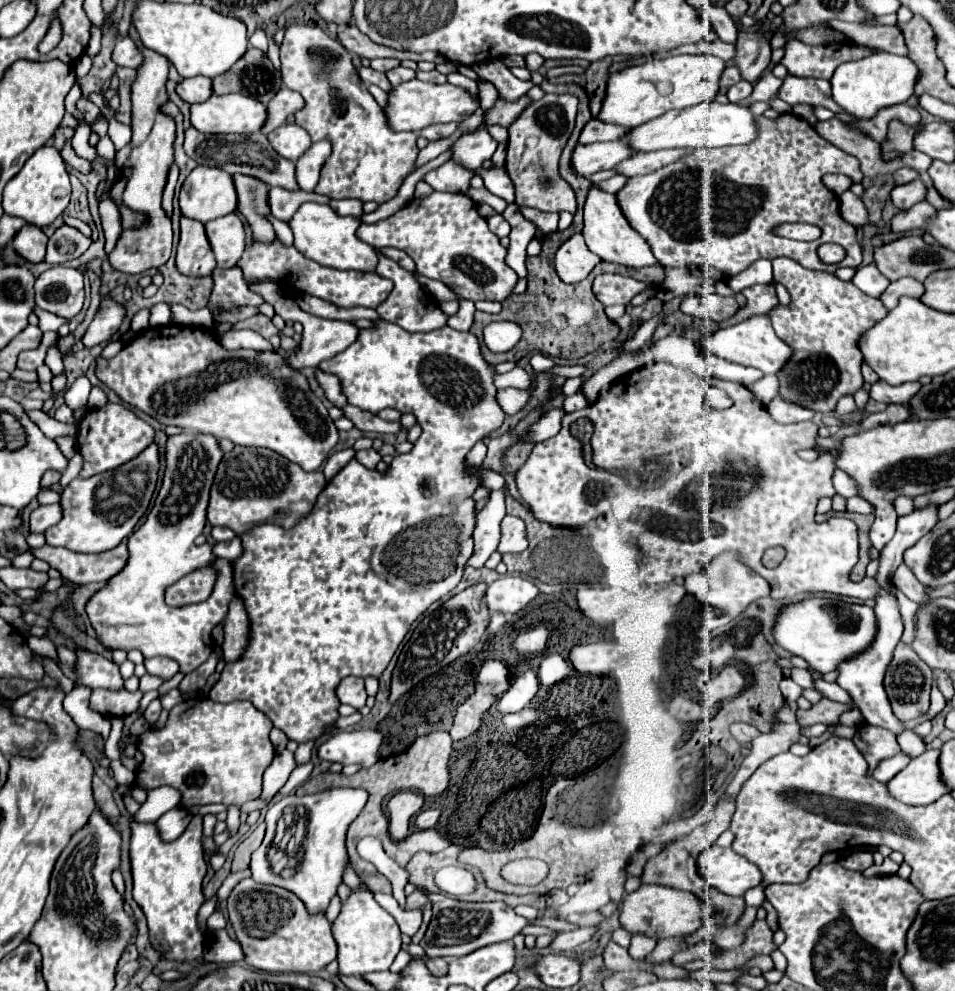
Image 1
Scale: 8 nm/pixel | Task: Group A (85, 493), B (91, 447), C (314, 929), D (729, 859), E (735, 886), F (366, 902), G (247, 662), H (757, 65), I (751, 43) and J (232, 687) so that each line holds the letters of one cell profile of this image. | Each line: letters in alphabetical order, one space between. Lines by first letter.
A
B
C
D E
F
G J
H I

